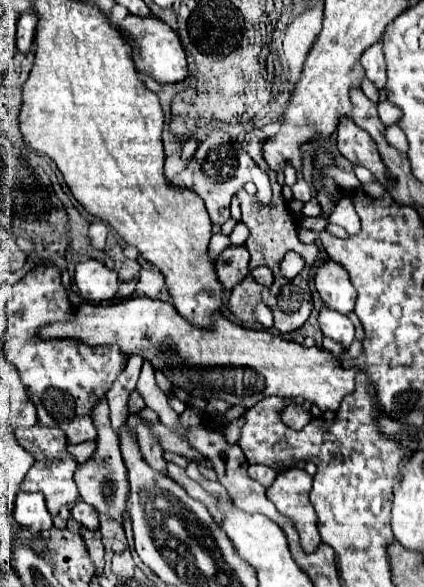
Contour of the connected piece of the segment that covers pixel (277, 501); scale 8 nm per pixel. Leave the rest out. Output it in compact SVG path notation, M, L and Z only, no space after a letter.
M289 468L279 474L271 488L267 488L267 498L277 506L277 510L295 524L301 538L303 552L311 554L319 546L317 514L309 502L311 476L305 470Z

